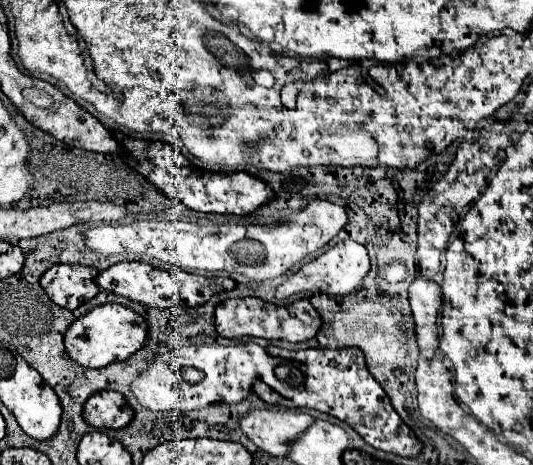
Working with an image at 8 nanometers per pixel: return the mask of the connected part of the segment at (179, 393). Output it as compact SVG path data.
M234 343L234 345L184 345L160 355L146 371L142 371L130 385L136 401L150 411L192 411L212 403L236 403L232 399L244 399L252 393L252 379L258 377L280 395L292 399L294 389L278 381L274 367L282 363L280 357L270 357L258 343Z

